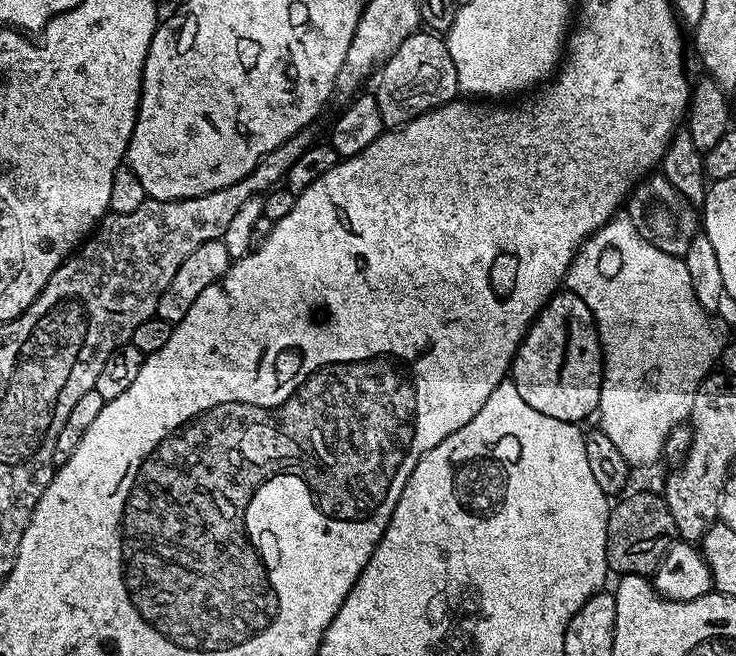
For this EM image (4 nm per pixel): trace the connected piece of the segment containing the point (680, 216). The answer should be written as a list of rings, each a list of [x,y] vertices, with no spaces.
[[[649,174],[639,181],[638,187],[629,195],[626,201],[626,215],[634,222],[638,234],[642,234],[642,238],[646,243],[658,246],[658,250],[662,250],[671,256],[683,258],[690,247],[691,240],[698,233],[697,209],[661,174]]]

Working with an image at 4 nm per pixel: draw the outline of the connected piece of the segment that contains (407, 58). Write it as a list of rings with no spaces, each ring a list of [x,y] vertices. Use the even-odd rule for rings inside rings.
[[[431,30],[410,34],[391,58],[380,65],[375,80],[378,114],[382,114],[382,122],[388,130],[403,128],[414,118],[452,103],[460,92],[458,70],[454,70],[454,58],[450,58],[447,43]]]

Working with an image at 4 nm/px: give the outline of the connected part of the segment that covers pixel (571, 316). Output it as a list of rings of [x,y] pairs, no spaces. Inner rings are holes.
[[[567,290],[557,292],[548,299],[548,305],[528,327],[528,333],[524,335],[524,341],[512,360],[510,379],[516,383],[518,394],[522,394],[522,402],[526,402],[526,406],[534,406],[538,414],[546,414],[550,418],[575,425],[580,422],[576,420],[584,420],[597,411],[603,374],[604,362],[600,350],[600,335],[596,333],[596,319],[590,314],[582,298]]]

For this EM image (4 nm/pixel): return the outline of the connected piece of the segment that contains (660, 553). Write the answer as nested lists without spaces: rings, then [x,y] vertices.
[[[659,491],[631,492],[621,495],[611,505],[606,530],[606,558],[609,569],[620,576],[651,577],[670,546],[677,543],[674,518]]]

